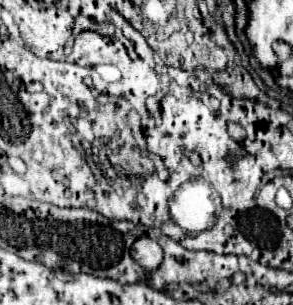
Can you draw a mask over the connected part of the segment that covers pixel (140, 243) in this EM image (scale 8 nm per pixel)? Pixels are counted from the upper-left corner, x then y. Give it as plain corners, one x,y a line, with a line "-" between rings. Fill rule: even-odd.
147,236
137,238
130,249
130,254
145,270
154,270
164,258
163,249
155,240

